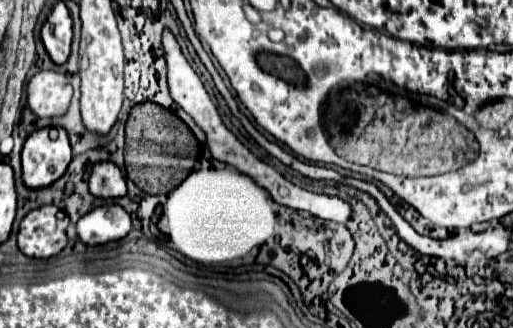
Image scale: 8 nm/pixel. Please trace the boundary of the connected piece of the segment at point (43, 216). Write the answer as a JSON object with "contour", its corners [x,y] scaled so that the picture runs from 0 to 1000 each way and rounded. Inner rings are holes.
{"contour":[[[80,628],[72,640],[60,640],[41,671],[37,762],[57,787],[99,787],[131,750],[131,713],[127,713],[131,689],[135,689],[135,659],[123,652],[111,628]]]}

